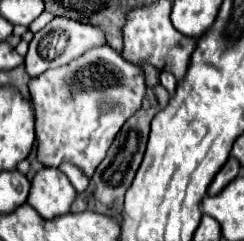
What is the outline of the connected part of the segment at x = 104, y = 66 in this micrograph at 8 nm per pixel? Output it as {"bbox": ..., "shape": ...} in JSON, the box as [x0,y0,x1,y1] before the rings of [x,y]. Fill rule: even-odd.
{"bbox":[28,45,146,177],"shape":[[[108,45],[88,49],[68,65],[48,69],[28,83],[36,109],[36,157],[44,167],[72,163],[88,177],[104,159],[116,133],[144,99],[146,83],[140,67],[130,65]]]}

